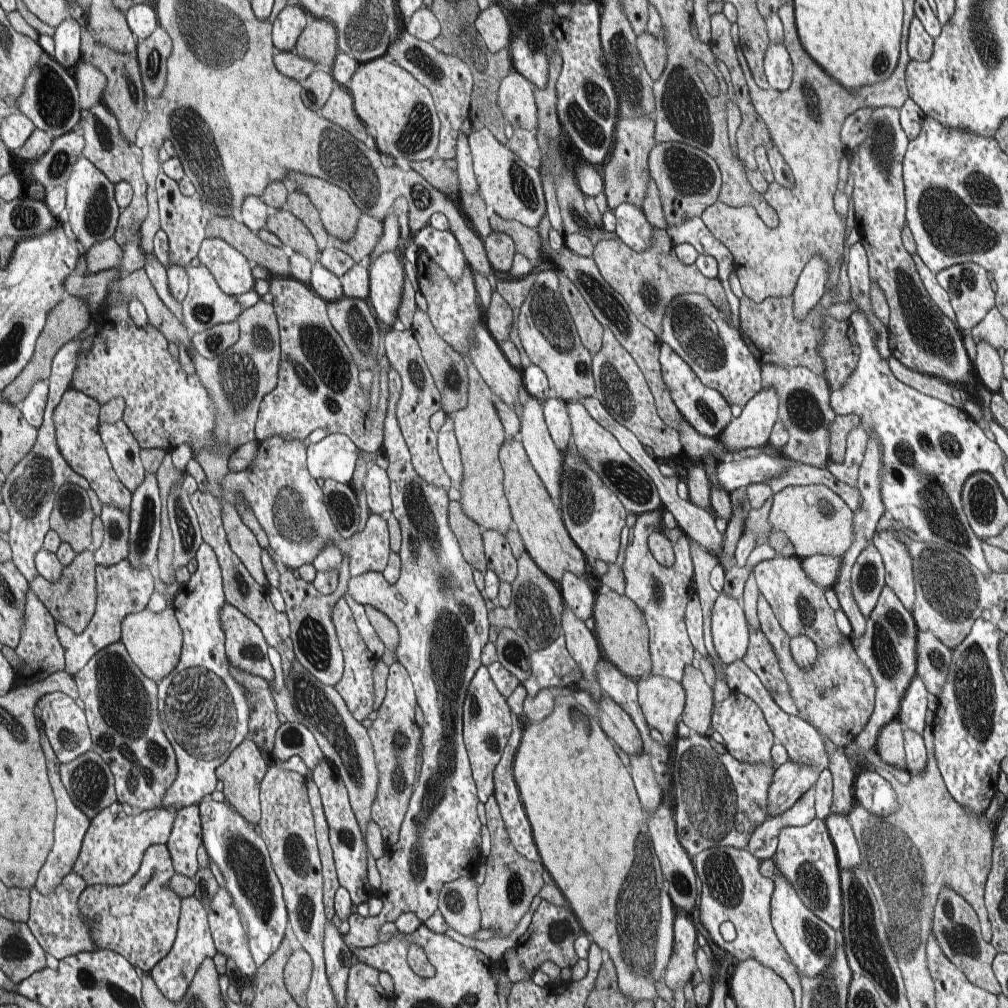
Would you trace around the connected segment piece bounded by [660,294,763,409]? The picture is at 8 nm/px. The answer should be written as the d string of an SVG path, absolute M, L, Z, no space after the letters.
M681 294L664 314L661 342L666 342L699 378L741 409L763 388L762 364L752 354L739 330L723 317L719 307L701 294Z

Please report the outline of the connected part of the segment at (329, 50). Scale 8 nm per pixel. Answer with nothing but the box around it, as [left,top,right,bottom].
[294,17,336,69]

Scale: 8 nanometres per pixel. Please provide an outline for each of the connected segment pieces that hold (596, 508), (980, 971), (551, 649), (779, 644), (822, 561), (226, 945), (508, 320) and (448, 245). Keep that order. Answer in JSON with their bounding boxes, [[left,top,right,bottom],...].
[[559,445,626,565],[933,888,1001,995],[521,632,582,696],[757,594,875,749],[801,555,842,589],[207,886,257,980],[484,290,515,344],[414,224,468,282]]

